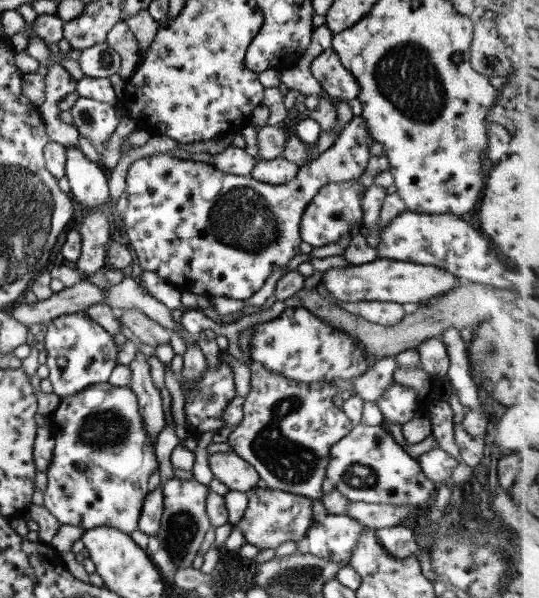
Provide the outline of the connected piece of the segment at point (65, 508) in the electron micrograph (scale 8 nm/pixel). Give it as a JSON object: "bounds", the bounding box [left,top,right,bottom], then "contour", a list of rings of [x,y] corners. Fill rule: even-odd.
{"bounds":[43,381,157,535],"contour":[[[107,381],[90,385],[72,396],[59,398],[57,408],[48,416],[54,447],[50,463],[45,471],[46,485],[43,506],[55,516],[59,524],[77,526],[83,531],[108,526],[129,535],[137,530],[142,499],[148,493],[147,478],[157,472],[154,444],[145,434],[137,396],[126,387],[111,386]]]}

